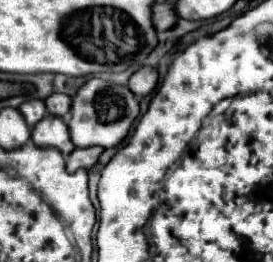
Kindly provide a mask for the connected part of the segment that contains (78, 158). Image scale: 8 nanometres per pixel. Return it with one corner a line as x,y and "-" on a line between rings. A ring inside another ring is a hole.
90,146
90,148
74,148
70,156
66,156
66,168
68,172
76,172
80,168
92,168
104,148

